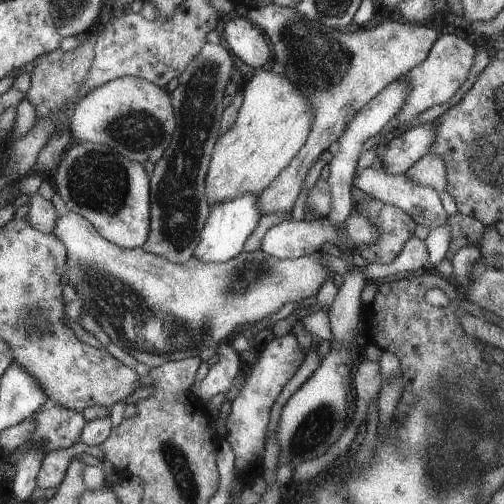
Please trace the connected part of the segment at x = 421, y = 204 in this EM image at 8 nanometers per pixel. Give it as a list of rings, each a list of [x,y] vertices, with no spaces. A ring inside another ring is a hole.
[[[373,164],[354,178],[354,184],[370,197],[405,210],[416,224],[428,226],[430,230],[441,227],[447,222],[448,215],[440,201],[440,193],[435,188],[414,184],[405,173],[389,175],[380,170],[377,164]]]

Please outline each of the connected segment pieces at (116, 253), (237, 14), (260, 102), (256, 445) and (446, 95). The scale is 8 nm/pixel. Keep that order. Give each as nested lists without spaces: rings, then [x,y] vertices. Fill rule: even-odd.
[[[58,193],[52,195],[51,201],[57,214],[53,234],[65,244],[66,249],[66,278],[77,290],[84,312],[100,322],[111,342],[138,362],[151,367],[199,356],[206,348],[218,348],[220,340],[224,340],[232,331],[239,331],[244,324],[272,316],[288,302],[302,302],[317,295],[320,287],[335,273],[320,259],[328,255],[322,250],[295,259],[281,259],[260,249],[241,252],[223,263],[195,260],[190,263],[171,263],[140,247],[125,249],[106,240],[90,221],[73,213]]]
[[[239,9],[230,14],[230,20],[224,27],[224,40],[228,48],[234,52],[242,62],[252,68],[262,68],[272,58],[270,46],[260,28],[256,28],[252,21],[246,20],[245,13]]]
[[[270,69],[251,78],[243,92],[243,103],[236,121],[225,134],[217,138],[211,154],[205,178],[205,195],[210,208],[221,202],[235,199],[239,195],[253,194],[257,197],[284,170],[294,158],[308,136],[311,124],[311,103],[285,76],[274,75]]]
[[[290,332],[284,337],[264,335],[254,340],[254,349],[258,353],[258,362],[252,368],[252,374],[245,380],[245,386],[231,402],[231,412],[227,418],[227,437],[225,438],[235,454],[235,486],[230,501],[238,501],[238,496],[255,478],[262,476],[262,454],[265,452],[267,428],[271,419],[271,408],[284,385],[290,380],[305,359],[300,350],[296,335]]]
[[[452,34],[439,36],[428,56],[419,65],[400,76],[406,77],[411,82],[411,89],[405,105],[396,114],[399,123],[394,130],[401,127],[405,122],[410,122],[422,111],[450,100],[460,86],[464,84],[470,68],[474,64],[474,58],[476,58],[476,48],[469,41],[457,38]]]

